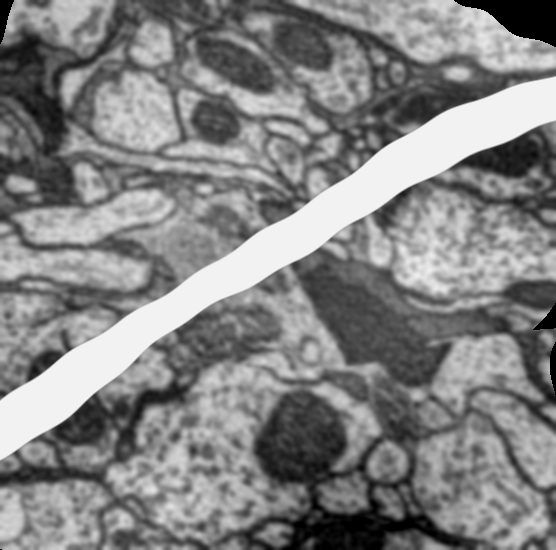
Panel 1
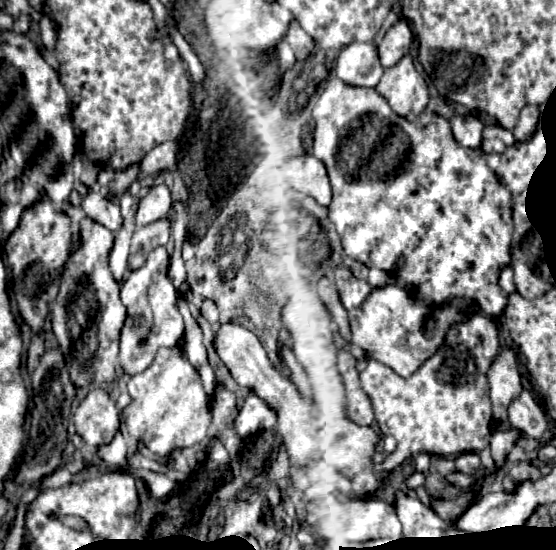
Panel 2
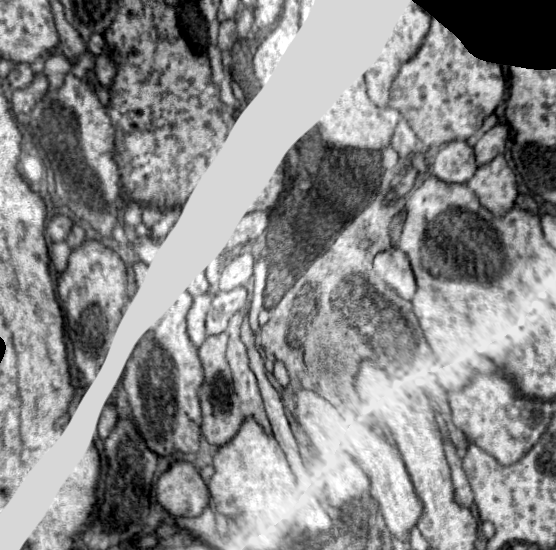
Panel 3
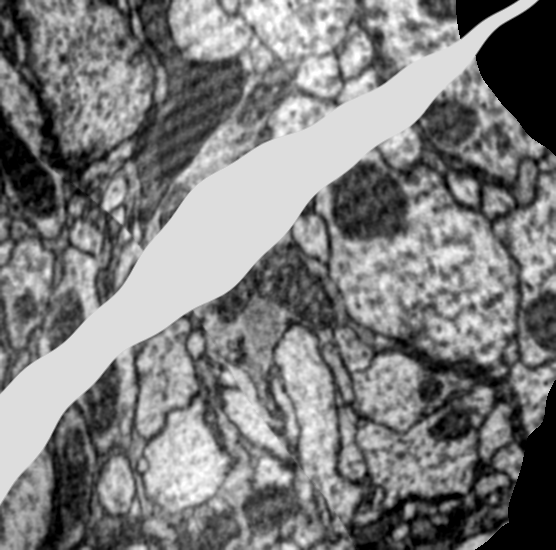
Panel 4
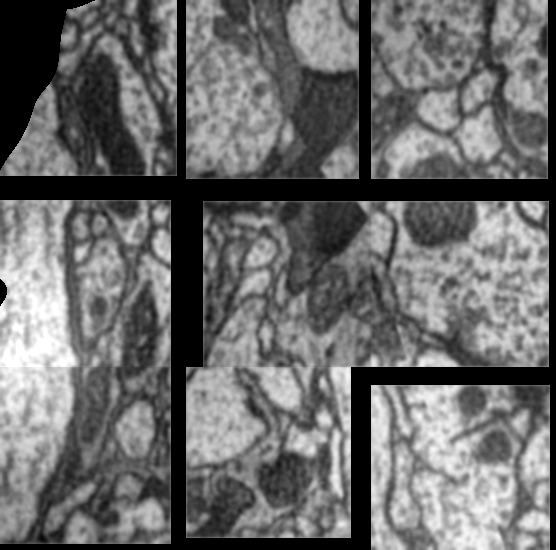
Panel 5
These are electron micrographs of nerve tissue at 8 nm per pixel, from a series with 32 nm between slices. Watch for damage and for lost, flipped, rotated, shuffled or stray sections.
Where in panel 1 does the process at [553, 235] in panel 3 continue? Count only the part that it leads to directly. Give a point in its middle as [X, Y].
[278, 534]

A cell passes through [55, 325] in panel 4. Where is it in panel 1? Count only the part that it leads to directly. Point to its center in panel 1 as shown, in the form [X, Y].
[239, 70]

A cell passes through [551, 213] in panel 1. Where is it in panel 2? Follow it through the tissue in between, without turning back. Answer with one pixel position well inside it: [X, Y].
[48, 34]

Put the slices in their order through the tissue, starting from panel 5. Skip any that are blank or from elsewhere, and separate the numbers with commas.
5, 4, 2, 3, 1

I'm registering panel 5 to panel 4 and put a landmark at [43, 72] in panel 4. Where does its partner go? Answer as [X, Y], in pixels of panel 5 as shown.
[166, 81]

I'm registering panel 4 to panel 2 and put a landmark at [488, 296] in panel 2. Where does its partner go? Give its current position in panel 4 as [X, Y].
[493, 364]

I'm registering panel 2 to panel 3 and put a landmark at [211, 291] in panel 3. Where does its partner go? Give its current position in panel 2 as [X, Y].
[129, 227]

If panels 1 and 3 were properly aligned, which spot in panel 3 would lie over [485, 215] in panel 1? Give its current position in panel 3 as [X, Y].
[128, 126]

